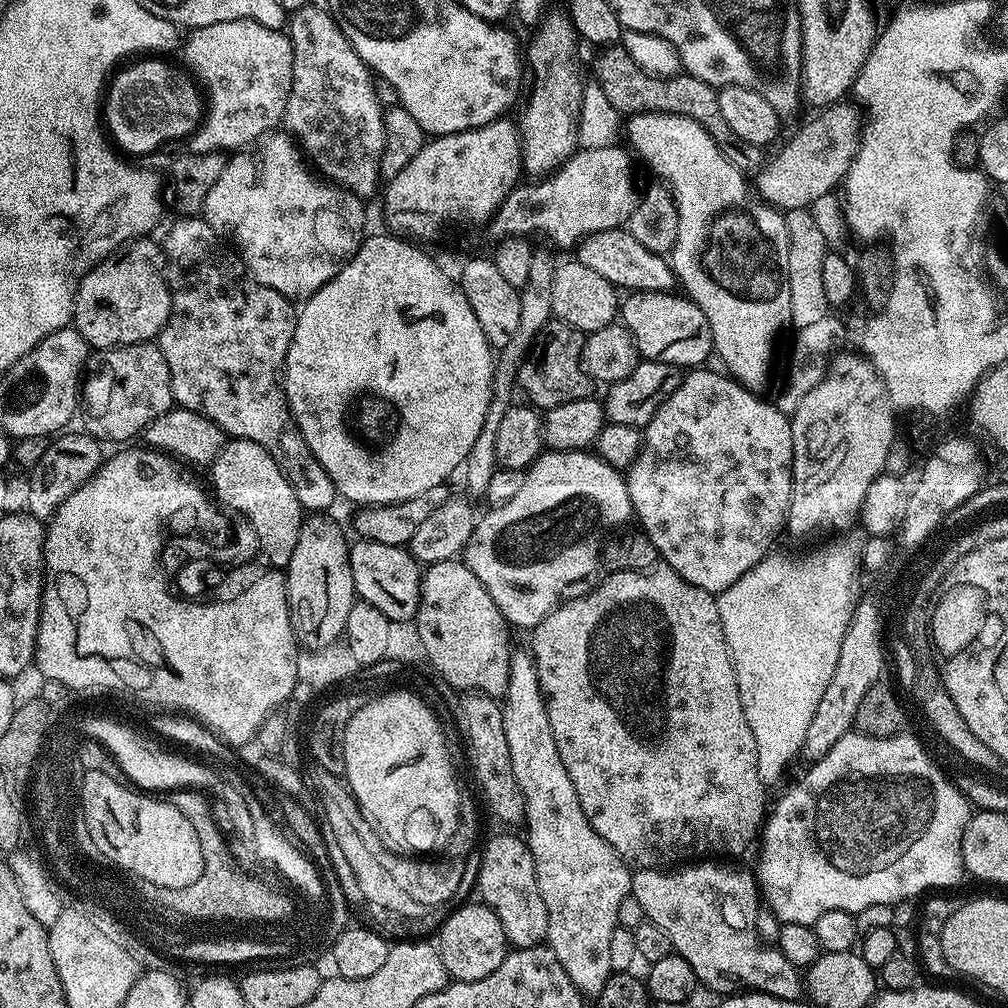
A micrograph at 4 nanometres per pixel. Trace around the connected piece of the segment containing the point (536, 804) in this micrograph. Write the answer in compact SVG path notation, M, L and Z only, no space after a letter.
M516 650L509 658L508 685L502 697L502 726L506 726L506 746L510 746L510 766L524 795L523 819L528 820L526 843L534 858L542 902L546 902L547 947L552 949L554 958L562 962L562 970L566 970L576 988L585 997L595 998L613 974L610 966L610 938L618 926L618 906L622 906L622 898L629 896L632 891L632 872L622 857L592 829L582 810L582 802L578 802L574 782L570 782L570 774L558 754L558 746L550 730L548 707L544 705L536 659L531 651Z

